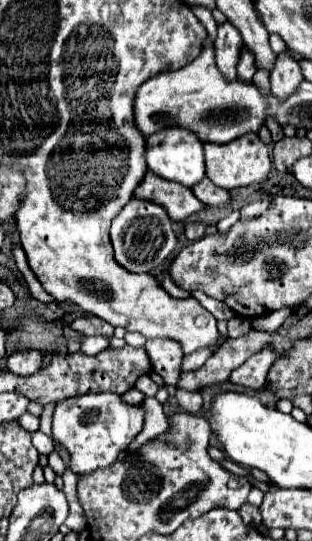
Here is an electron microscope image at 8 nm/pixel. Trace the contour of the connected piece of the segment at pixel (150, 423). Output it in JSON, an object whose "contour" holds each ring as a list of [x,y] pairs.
{"contour":[[[145,398],[143,400],[143,408],[147,408],[147,416],[145,416],[145,428],[141,430],[141,434],[135,438],[135,442],[127,448],[127,454],[135,454],[141,450],[143,444],[147,444],[149,440],[169,432],[169,420],[163,414],[163,406],[157,398]]]}

